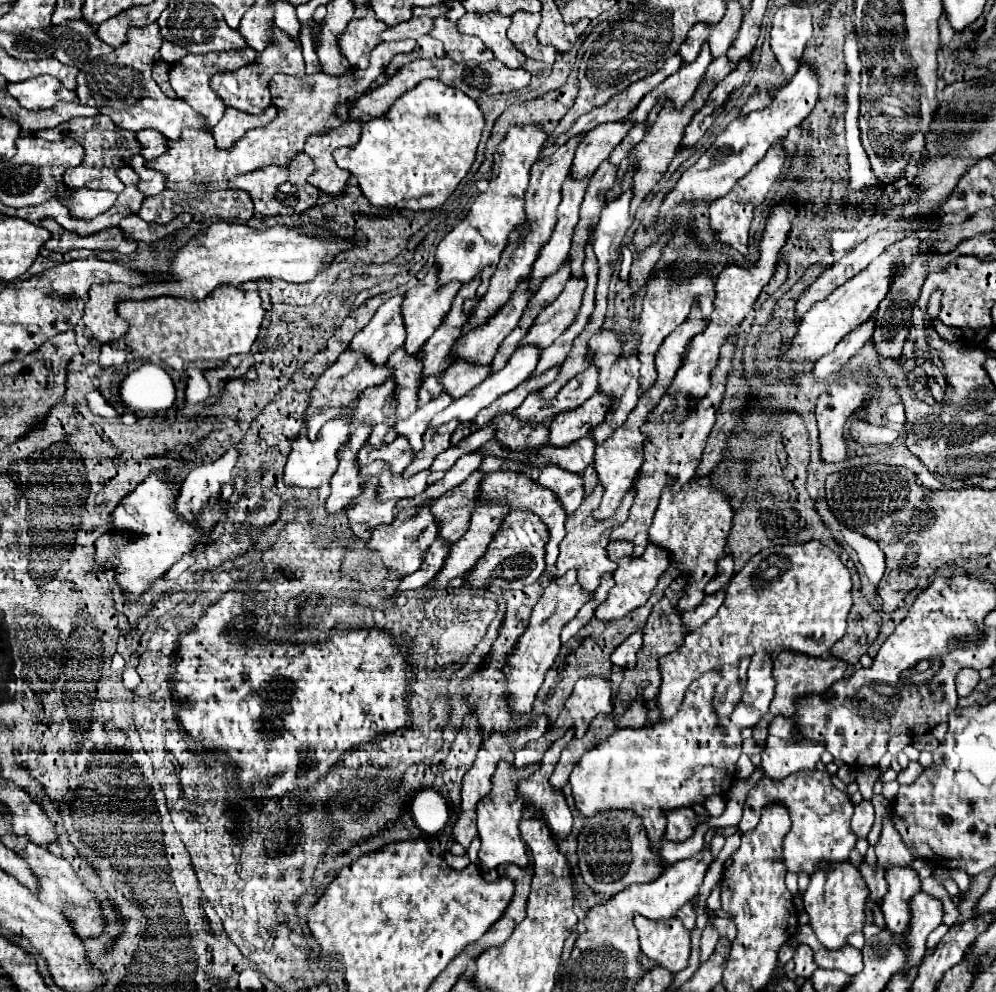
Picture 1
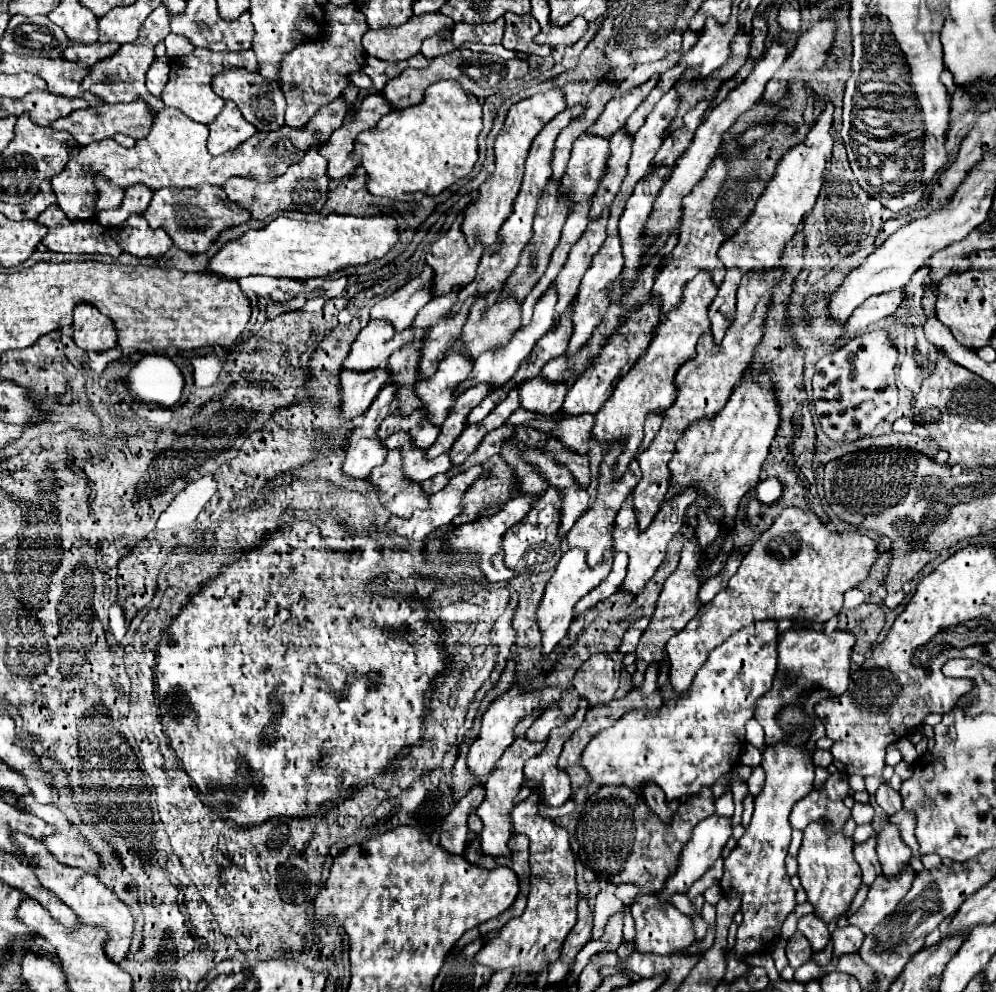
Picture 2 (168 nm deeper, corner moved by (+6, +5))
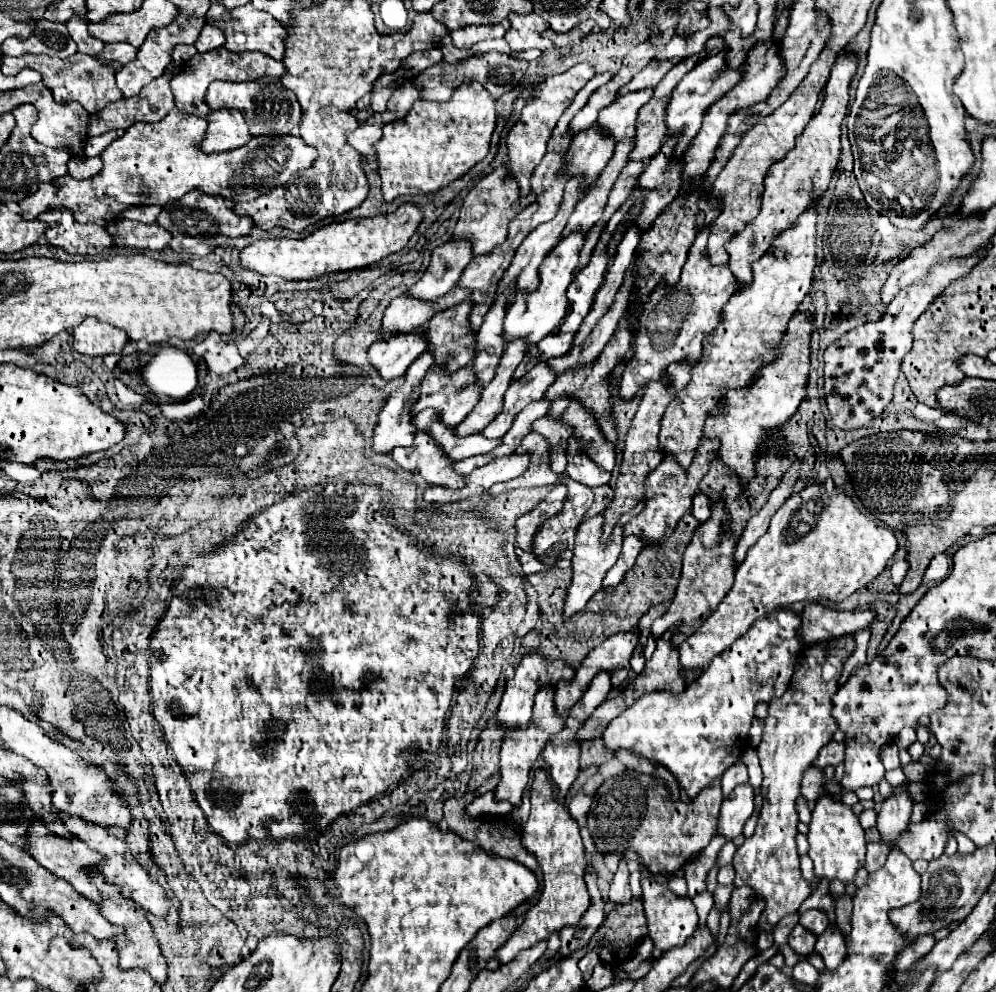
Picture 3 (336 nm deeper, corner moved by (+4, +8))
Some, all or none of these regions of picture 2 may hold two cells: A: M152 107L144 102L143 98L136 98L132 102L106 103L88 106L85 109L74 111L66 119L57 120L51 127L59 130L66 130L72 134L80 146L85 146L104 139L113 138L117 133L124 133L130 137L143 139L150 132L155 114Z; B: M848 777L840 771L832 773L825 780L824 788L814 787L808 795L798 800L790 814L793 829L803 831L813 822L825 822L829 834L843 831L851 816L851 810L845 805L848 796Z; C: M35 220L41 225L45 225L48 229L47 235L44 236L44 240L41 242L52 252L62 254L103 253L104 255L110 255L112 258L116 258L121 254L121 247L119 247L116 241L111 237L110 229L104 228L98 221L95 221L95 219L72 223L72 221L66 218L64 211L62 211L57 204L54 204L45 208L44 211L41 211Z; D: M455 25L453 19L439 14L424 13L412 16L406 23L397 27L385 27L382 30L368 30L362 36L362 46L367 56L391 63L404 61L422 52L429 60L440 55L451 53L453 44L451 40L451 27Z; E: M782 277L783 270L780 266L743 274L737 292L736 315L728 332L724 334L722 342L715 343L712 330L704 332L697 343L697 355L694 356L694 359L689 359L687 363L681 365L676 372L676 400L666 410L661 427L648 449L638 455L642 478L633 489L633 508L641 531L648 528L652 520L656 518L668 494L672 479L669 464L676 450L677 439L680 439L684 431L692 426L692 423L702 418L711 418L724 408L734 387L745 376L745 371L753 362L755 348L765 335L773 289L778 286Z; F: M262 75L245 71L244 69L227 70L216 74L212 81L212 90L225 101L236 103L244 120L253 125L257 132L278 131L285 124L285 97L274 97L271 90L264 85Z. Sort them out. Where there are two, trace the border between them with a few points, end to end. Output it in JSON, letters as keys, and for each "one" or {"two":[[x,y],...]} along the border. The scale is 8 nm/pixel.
{"A":"one","B":"one","C":"one","D":{"two":[[450,30],[444,28],[426,38],[421,43],[421,51]]},"E":"one","F":"one"}

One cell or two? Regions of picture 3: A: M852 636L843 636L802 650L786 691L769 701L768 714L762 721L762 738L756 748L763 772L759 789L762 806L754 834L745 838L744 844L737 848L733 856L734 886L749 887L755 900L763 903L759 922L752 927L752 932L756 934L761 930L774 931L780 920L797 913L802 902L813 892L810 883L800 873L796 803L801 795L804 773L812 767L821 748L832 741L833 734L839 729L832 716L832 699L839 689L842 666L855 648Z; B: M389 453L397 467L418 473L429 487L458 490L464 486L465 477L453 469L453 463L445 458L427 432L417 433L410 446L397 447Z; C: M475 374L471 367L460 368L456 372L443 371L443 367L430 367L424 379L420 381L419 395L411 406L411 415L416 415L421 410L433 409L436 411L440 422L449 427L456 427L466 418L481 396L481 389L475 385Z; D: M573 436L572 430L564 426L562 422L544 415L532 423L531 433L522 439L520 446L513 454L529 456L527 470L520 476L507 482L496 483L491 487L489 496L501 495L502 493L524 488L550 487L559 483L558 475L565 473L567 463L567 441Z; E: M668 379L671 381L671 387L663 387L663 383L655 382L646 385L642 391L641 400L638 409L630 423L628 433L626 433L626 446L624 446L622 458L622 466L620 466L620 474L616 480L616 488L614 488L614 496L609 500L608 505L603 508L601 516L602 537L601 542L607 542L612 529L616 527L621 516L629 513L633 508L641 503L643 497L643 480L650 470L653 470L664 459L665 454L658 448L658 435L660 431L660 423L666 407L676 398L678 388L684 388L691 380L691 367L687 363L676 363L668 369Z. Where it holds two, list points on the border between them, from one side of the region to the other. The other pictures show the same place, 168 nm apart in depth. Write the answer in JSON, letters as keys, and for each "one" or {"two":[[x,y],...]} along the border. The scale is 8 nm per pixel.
{"A":"one","B":"one","C":"one","D":{"two":[[531,432],[537,432],[546,441],[550,468],[558,474]]},"E":"one"}

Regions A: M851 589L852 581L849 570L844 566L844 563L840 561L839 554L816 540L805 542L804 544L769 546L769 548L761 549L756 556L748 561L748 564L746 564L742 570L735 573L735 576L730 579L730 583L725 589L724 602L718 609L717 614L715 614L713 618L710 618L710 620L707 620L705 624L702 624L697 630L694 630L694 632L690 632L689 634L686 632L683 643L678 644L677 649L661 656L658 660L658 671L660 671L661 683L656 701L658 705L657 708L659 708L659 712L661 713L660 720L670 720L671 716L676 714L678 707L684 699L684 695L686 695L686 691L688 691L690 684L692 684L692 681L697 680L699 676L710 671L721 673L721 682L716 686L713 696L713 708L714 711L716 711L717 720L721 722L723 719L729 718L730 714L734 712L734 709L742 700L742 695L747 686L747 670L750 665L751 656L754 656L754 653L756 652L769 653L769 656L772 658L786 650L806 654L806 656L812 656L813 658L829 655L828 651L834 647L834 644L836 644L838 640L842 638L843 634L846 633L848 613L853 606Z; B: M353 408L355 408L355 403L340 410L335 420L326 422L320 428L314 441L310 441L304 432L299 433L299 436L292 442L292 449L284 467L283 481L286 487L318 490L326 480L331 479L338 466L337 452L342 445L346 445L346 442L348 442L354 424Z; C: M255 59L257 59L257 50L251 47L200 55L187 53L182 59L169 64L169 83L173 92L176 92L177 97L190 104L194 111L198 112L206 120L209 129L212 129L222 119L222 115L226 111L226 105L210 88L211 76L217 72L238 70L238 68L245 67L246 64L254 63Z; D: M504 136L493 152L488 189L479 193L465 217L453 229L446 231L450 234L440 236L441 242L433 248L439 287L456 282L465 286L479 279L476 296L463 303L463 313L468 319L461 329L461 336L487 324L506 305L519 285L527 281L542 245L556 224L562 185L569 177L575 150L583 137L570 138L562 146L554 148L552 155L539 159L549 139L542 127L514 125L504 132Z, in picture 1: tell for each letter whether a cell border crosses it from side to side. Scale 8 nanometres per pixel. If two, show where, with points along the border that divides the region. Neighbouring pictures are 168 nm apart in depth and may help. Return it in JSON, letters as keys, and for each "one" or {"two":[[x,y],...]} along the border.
{"A":"one","B":"one","C":"one","D":{"two":[[538,158],[529,169],[523,194],[522,221],[508,234],[485,293],[468,316]]}}

